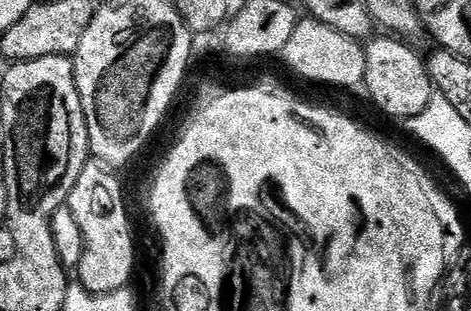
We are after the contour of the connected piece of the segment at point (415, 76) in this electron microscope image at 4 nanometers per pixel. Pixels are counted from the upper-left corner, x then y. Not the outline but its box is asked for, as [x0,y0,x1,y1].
[362,37,434,121]

